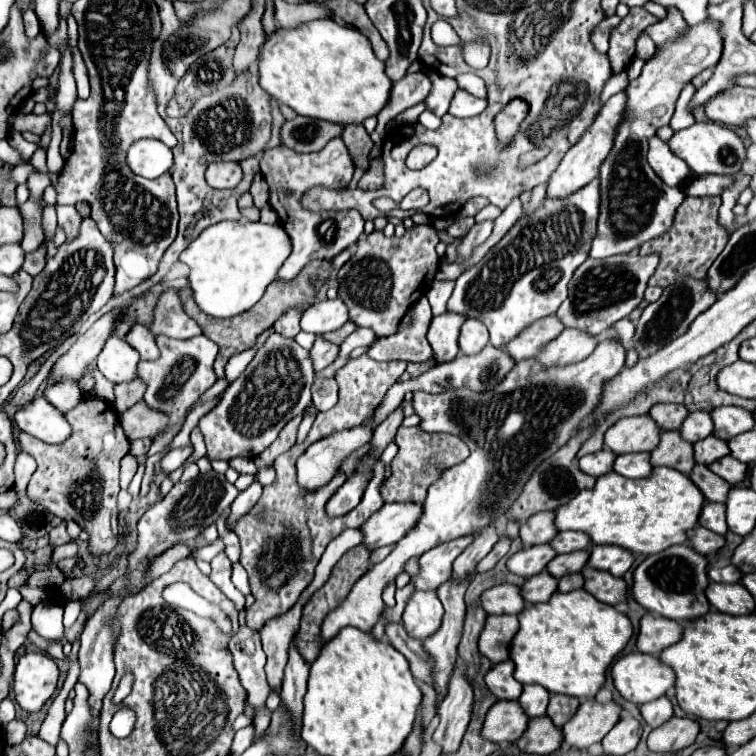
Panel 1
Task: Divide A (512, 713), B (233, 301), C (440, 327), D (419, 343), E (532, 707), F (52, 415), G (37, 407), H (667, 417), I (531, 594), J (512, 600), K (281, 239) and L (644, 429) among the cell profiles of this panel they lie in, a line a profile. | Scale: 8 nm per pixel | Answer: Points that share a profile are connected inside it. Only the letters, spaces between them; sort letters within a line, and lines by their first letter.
A
B K
C
D
E
F G
H
I
J
L

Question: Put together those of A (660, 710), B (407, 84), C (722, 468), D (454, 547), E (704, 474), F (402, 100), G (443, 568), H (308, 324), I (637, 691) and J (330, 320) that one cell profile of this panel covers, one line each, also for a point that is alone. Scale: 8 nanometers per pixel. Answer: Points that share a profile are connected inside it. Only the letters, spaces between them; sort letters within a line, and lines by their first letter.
A
B F
C
D G
E
H J
I

